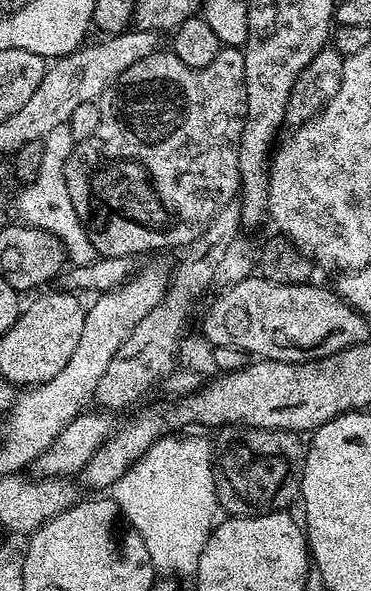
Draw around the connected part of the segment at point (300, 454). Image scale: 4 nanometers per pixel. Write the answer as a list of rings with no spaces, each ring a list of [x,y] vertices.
[[[224,426],[218,429],[213,440],[213,474],[215,475],[215,496],[219,499],[219,508],[227,511],[228,517],[236,516],[261,516],[265,512],[281,512],[290,509],[291,503],[298,501],[301,496],[301,477],[303,475],[303,458],[305,455],[305,444],[296,433],[285,430],[273,430],[272,428],[244,428],[242,426]]]

